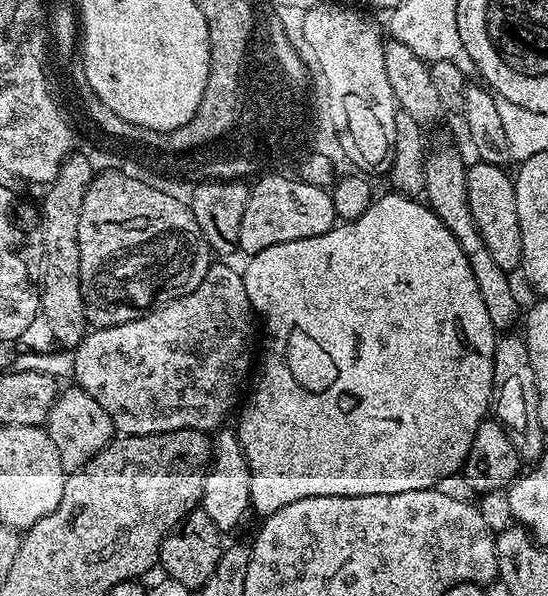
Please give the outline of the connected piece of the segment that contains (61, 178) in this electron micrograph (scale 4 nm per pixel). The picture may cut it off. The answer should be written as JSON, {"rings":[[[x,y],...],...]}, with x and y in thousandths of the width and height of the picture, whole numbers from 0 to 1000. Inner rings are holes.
{"rings":[[[128,258],[111,273],[108,292],[80,317],[82,337],[71,342],[75,366],[75,498],[64,534],[35,572],[57,591],[135,586],[159,555],[151,493],[144,473],[144,352],[151,326],[170,304],[173,280],[155,262]]]}

